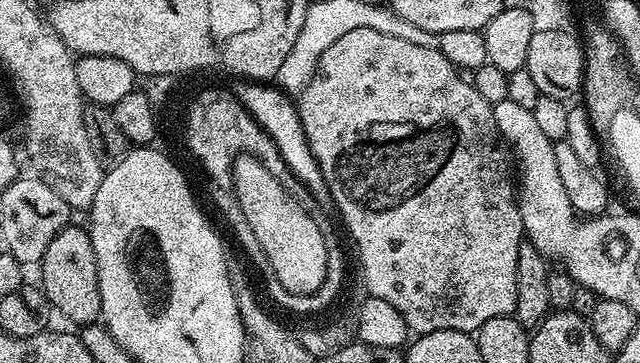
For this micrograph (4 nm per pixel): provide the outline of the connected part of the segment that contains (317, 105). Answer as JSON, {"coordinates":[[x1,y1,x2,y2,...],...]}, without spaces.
{"coordinates":[[352,29,352,33,344,33,340,41,324,49,324,57,320,57,318,68,310,83,302,90,296,106,308,145,320,165,320,173,324,173,333,206,338,206,342,223,346,226,347,233,354,238,358,263,362,266,362,279,366,282,370,295,380,297,380,301,388,301,388,305,400,309,400,317,404,317,407,328,415,336,427,335,433,331,474,333,480,325,484,325,484,321,492,321,492,317,514,314,518,300,516,261,520,245,524,242,524,232,512,163,511,160,510,163,506,160,507,148,499,136,493,106,484,101,480,93,476,93,473,82,453,67,444,53,440,53,437,47,424,49,424,45,412,45,412,41,400,41,400,37,376,33,376,29]]}

